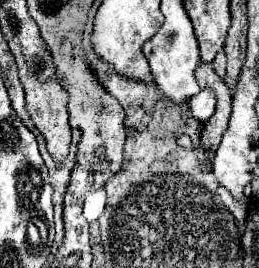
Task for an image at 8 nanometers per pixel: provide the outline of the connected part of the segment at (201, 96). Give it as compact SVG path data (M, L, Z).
M202 89L198 95L190 97L190 109L192 109L192 115L206 123L212 115L214 115L214 91L212 89Z

